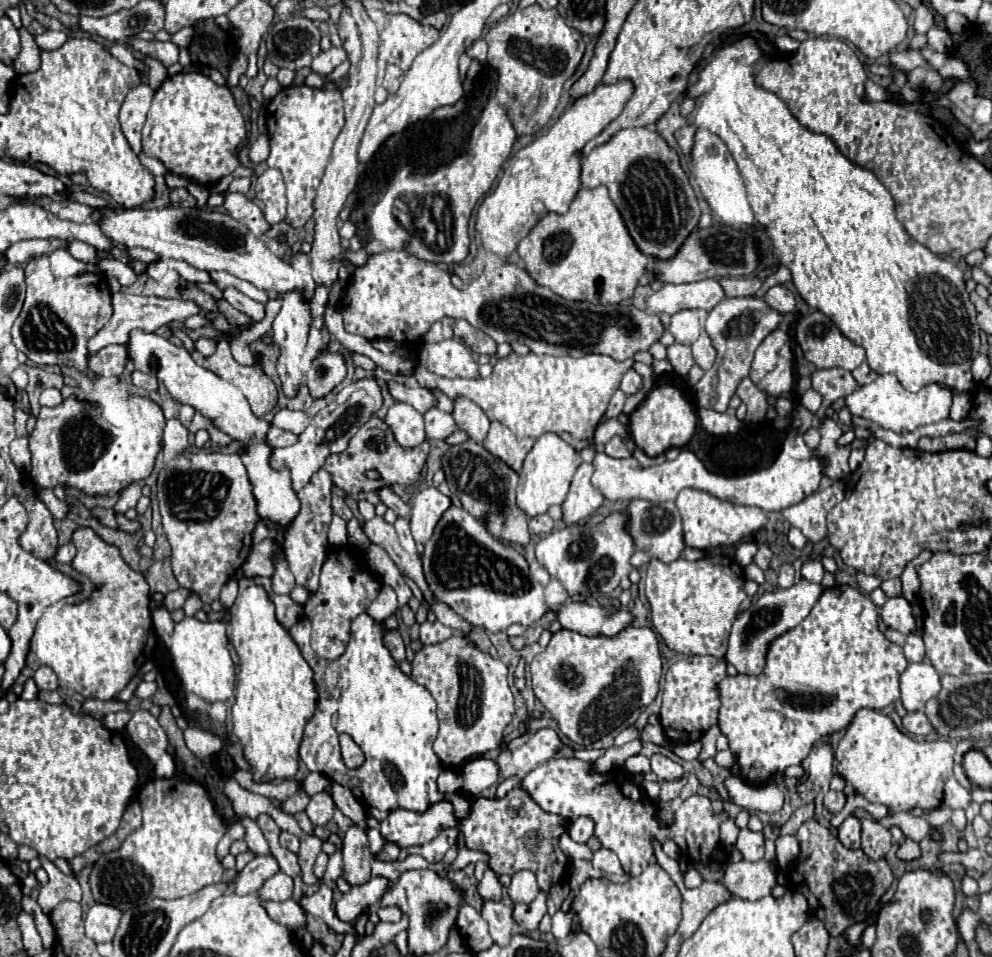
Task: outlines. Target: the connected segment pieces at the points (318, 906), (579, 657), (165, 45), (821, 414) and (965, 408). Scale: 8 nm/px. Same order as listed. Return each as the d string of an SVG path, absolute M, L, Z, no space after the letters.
M321 884L321 888L313 896L303 898L301 906L305 908L305 912L325 920L333 930L337 930L341 934L355 934L357 936L357 930L353 928L353 924L339 920L339 916L335 914L335 910L333 910L333 892L327 884Z
M627 626L615 636L583 636L579 632L559 630L553 634L549 646L531 662L531 682L537 700L553 714L559 730L581 746L591 746L595 740L619 728L635 710L649 706L659 692L662 674L662 656L655 632L637 626Z
M129 38L127 40L135 50L149 54L153 58L159 58L165 66L177 62L179 58L179 46L173 42L159 42L159 40L139 40L139 38Z
M827 368L827 370L817 370L811 376L813 390L817 390L823 398L821 408L816 412L816 420L819 422L825 417L825 411L831 402L837 398L847 398L855 388L861 388L857 380L851 376L851 372L843 368Z
M960 393L953 399L949 418L955 421L965 418L971 409L970 397L967 393Z

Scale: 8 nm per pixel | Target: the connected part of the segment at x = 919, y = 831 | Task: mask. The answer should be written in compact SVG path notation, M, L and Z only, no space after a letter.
M909 812L893 814L893 816L887 816L887 818L881 818L879 822L883 826L887 826L887 828L891 828L891 826L897 824L899 828L903 828L903 834L907 838L913 838L913 840L921 840L929 832L929 822L925 822L923 818L915 818Z

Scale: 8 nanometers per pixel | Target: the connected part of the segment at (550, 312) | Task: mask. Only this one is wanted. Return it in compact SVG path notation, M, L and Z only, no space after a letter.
M387 250L381 254L371 254L363 268L355 268L351 280L347 282L347 296L341 302L341 314L345 322L345 330L351 334L359 334L367 340L373 338L391 338L403 344L415 344L423 338L423 334L431 328L433 322L443 316L463 318L471 326L483 330L497 344L501 342L521 342L531 348L535 354L551 354L551 356L587 356L587 354L605 354L613 360L629 360L641 350L649 350L655 342L661 340L665 326L659 316L649 316L647 312L631 306L631 304L613 304L601 306L591 302L569 302L549 288L537 286L533 278L519 268L517 264L499 264L493 268L485 268L485 272L473 280L463 290L457 290L451 284L446 264L427 264L427 260L419 260L409 252Z

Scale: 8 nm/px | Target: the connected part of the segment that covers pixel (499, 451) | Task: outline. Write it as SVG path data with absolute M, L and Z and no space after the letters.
M493 422L491 430L483 442L483 446L501 458L505 464L509 464L513 470L521 470L521 464L527 456L527 452L533 448L535 440L533 438L517 438L513 432L509 432L507 426Z

